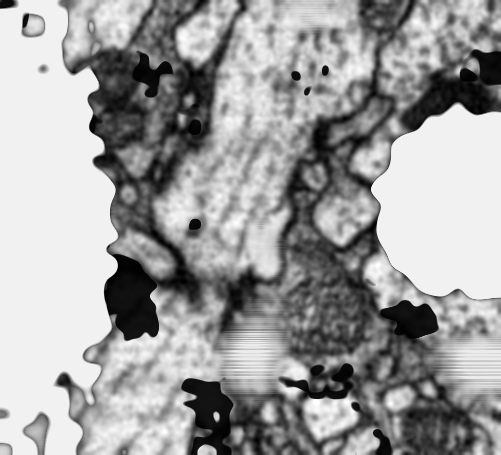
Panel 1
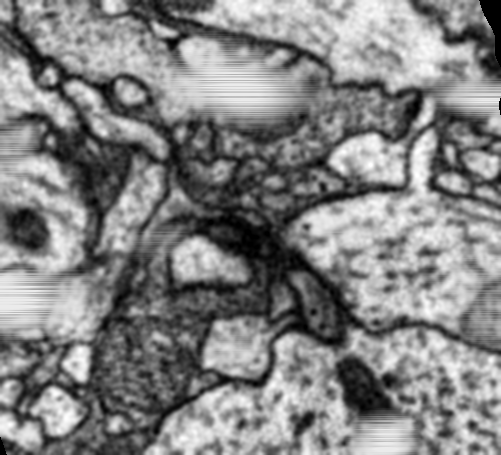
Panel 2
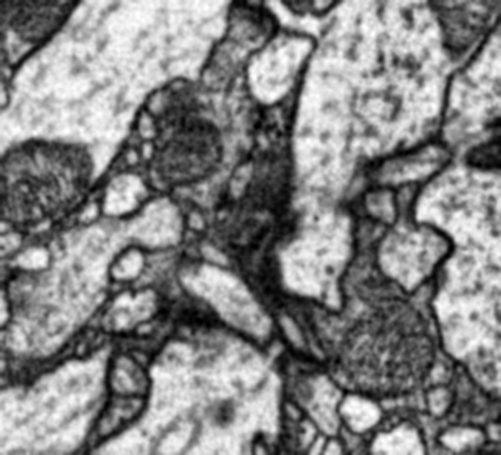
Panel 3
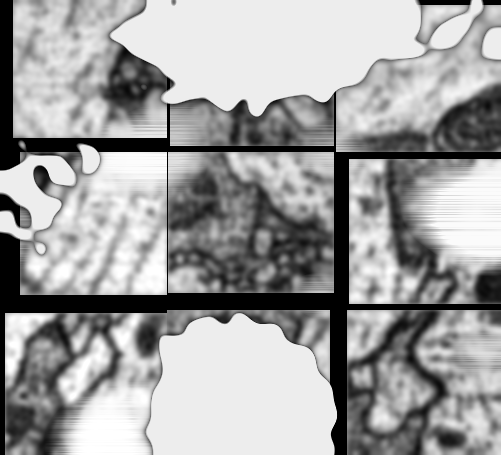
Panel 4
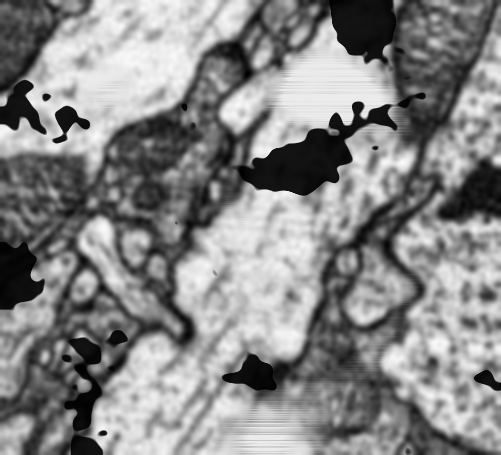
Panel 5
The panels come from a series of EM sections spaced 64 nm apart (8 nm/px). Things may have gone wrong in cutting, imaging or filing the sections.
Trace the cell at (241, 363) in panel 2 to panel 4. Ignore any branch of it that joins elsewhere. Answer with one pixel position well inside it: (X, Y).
(401, 390)

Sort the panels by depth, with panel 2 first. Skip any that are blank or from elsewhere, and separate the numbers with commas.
2, 3, 1, 5, 4

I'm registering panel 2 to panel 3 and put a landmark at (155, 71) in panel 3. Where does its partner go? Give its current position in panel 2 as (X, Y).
(324, 49)

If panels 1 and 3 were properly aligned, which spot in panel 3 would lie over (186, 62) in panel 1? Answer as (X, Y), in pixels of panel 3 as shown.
(259, 97)

